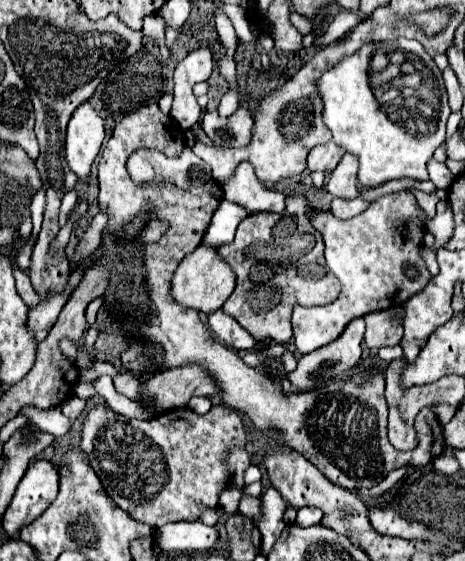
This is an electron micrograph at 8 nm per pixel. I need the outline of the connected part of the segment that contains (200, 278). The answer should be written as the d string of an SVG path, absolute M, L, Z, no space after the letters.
M196 248L196 252L190 252L178 266L174 278L172 278L172 296L176 302L180 302L186 308L202 310L202 312L214 312L218 310L226 298L232 294L236 286L236 276L232 274L232 268L228 262L212 248Z

